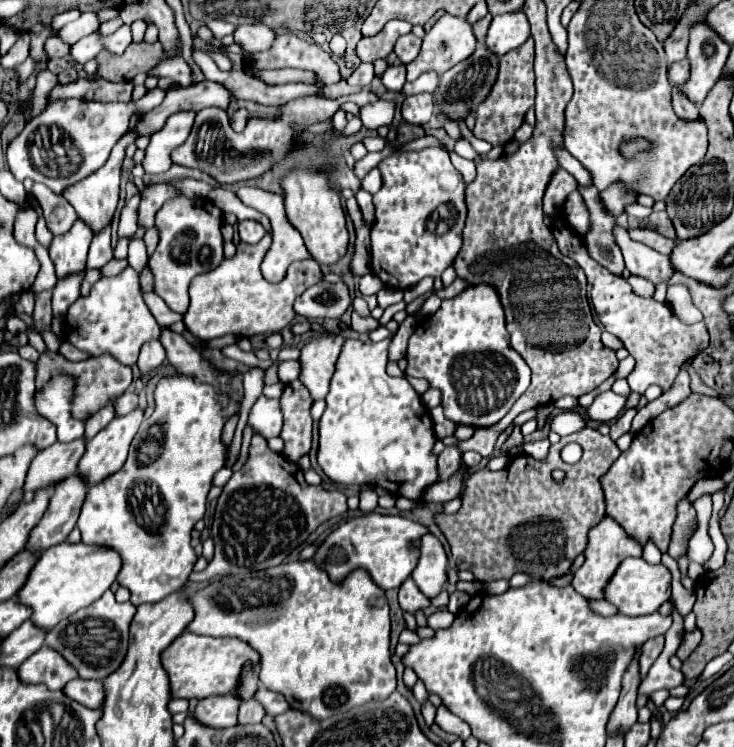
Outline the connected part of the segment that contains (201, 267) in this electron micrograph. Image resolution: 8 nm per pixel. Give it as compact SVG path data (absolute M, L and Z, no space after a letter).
M181 196L169 200L157 212L155 220L165 220L165 226L159 228L159 244L149 260L149 266L155 274L155 294L159 294L173 312L187 312L187 288L191 278L221 264L221 216L221 208L217 208L211 200L200 197Z

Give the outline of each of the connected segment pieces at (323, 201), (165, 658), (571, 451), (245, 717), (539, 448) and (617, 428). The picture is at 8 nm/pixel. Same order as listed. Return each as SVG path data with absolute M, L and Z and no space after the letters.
M299 170L285 176L283 190L285 190L287 218L291 226L301 232L305 240L305 248L313 256L313 260L317 260L319 264L335 264L337 260L341 260L347 254L349 232L347 232L341 198L337 192L329 188L327 178L315 172Z
M183 632L161 652L163 668L169 676L171 696L185 698L185 700L201 700L209 696L219 696L235 690L243 664L251 660L257 666L259 656L253 652L243 640L239 638L211 638L211 636L197 636L191 632Z
M577 443L566 445L561 451L562 459L569 464L574 464L580 460L582 456L582 448Z
M253 698L239 706L239 724L259 724L263 716L265 716L265 710Z
M539 440L539 442L527 442L527 444L523 444L523 450L525 450L527 454L531 454L533 458L543 460L543 458L547 456L547 448L549 448L549 446L551 446L549 440Z
M629 408L625 414L621 414L619 418L615 418L613 422L611 422L611 438L613 440L617 440L621 434L625 434L625 432L629 432L629 428L631 428L631 420L633 420L633 416L637 414L637 408Z

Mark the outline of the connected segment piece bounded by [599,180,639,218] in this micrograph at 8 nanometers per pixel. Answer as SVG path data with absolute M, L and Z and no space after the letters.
M621 180L613 182L609 188L605 188L603 192L599 192L601 204L607 208L607 212L613 218L619 218L625 212L625 206L635 204L637 198L639 198L639 192L633 190L629 184L623 184Z

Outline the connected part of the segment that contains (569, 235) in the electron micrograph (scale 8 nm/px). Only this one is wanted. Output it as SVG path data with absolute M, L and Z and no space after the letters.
M557 168L543 194L543 210L553 222L557 246L565 256L573 258L585 270L587 282L591 284L591 302L599 316L599 322L603 324L603 328L607 332L615 334L623 342L625 350L635 358L635 368L627 376L629 388L633 392L643 394L649 384L659 384L665 390L665 388L669 388L669 384L673 384L681 364L689 356L695 356L697 352L707 348L709 334L705 332L705 324L699 322L693 326L685 326L671 314L667 304L659 304L655 300L645 300L645 298L635 296L631 286L625 282L625 278L613 276L609 270L605 270L593 258L589 258L585 246L581 244L581 236L567 226L563 212L561 212L565 196L575 188L577 188L577 180L567 170Z

